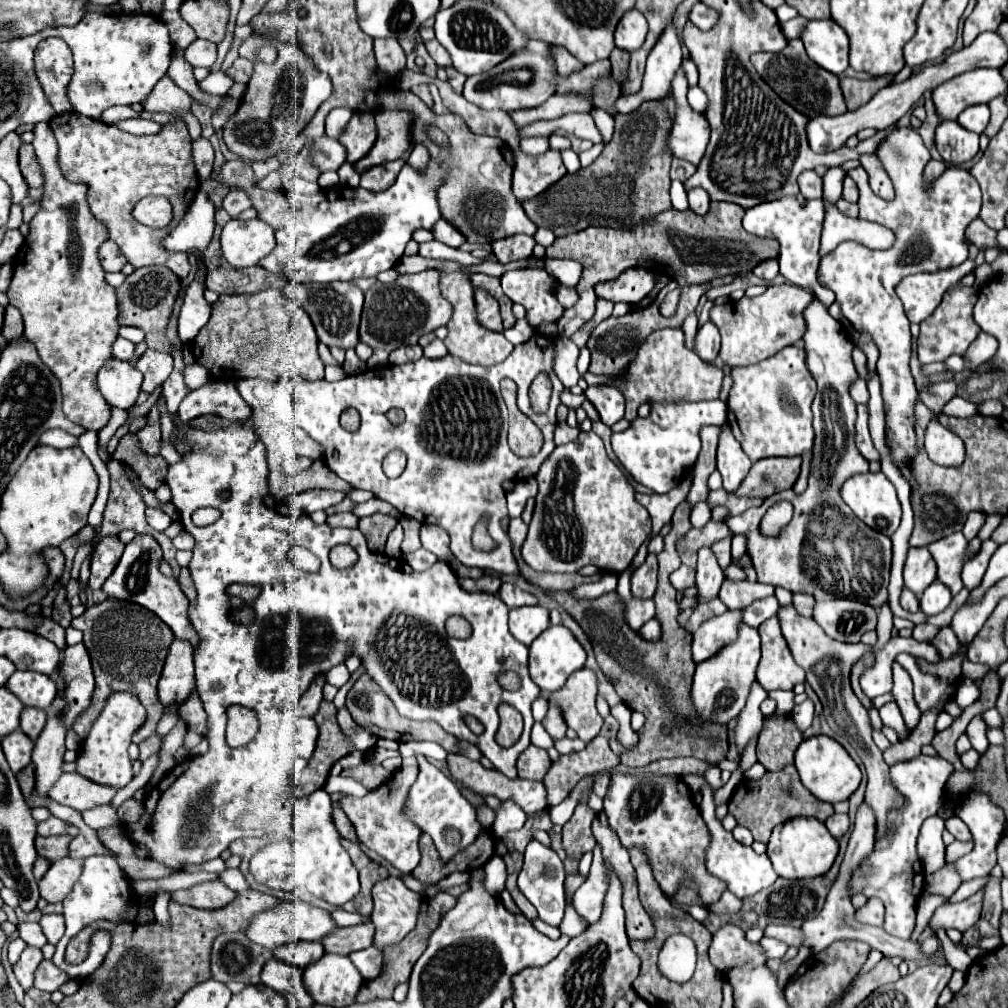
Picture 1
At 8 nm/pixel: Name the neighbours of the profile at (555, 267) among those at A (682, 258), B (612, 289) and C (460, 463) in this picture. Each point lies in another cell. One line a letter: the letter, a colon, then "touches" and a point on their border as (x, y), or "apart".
A: touches (572, 260)
B: apart
C: touches (552, 275)

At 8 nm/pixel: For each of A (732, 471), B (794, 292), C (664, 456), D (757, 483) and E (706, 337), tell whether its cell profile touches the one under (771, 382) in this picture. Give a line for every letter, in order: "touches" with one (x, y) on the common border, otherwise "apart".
A: touches (738, 442)
B: touches (764, 359)
C: touches (726, 412)
D: touches (777, 456)
E: apart

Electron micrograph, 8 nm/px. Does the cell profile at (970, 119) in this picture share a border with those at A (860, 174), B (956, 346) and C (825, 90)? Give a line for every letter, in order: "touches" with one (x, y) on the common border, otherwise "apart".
A: apart
B: apart
C: apart

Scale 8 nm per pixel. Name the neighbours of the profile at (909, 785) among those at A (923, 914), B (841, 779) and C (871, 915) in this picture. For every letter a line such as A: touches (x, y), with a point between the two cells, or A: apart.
A: touches (915, 916)
B: apart
C: touches (883, 908)

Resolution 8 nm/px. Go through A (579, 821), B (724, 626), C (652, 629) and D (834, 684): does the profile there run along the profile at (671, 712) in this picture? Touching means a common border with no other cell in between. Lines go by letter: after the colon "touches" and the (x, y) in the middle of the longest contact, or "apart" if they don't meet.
A: apart
B: touches (691, 650)
C: touches (659, 636)
D: apart

